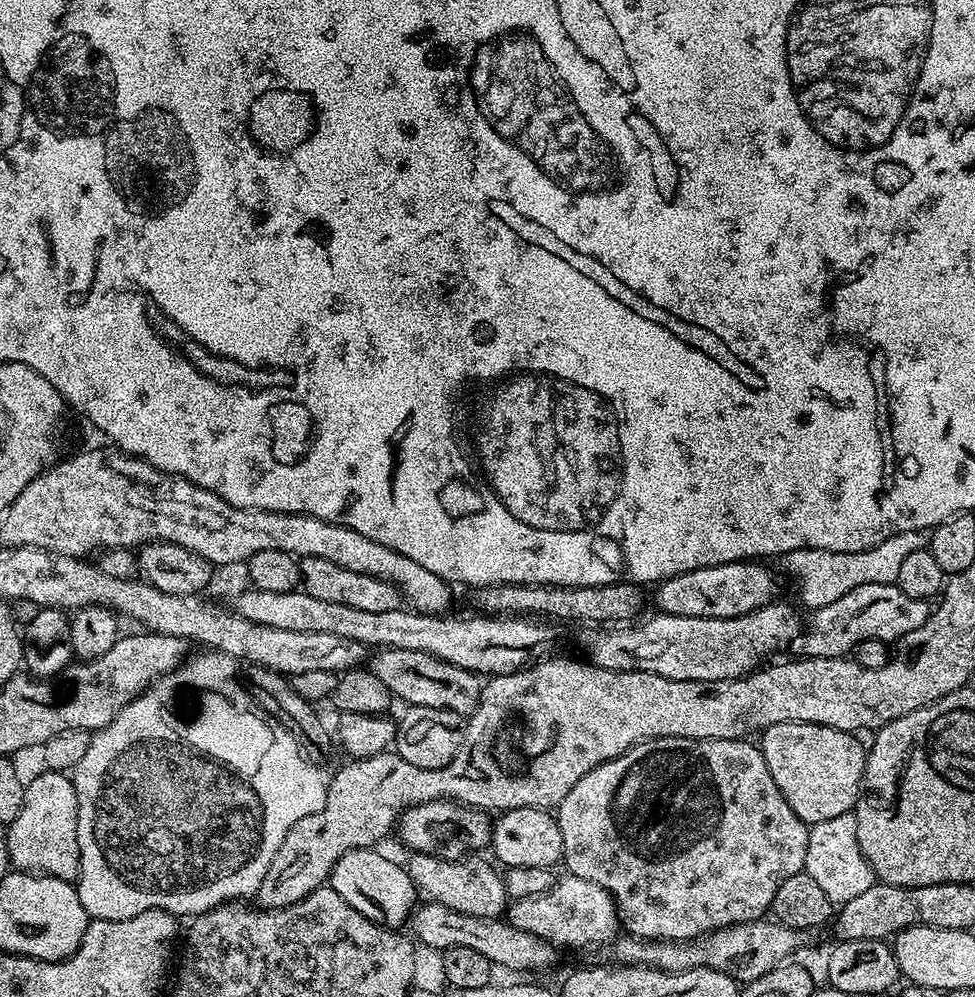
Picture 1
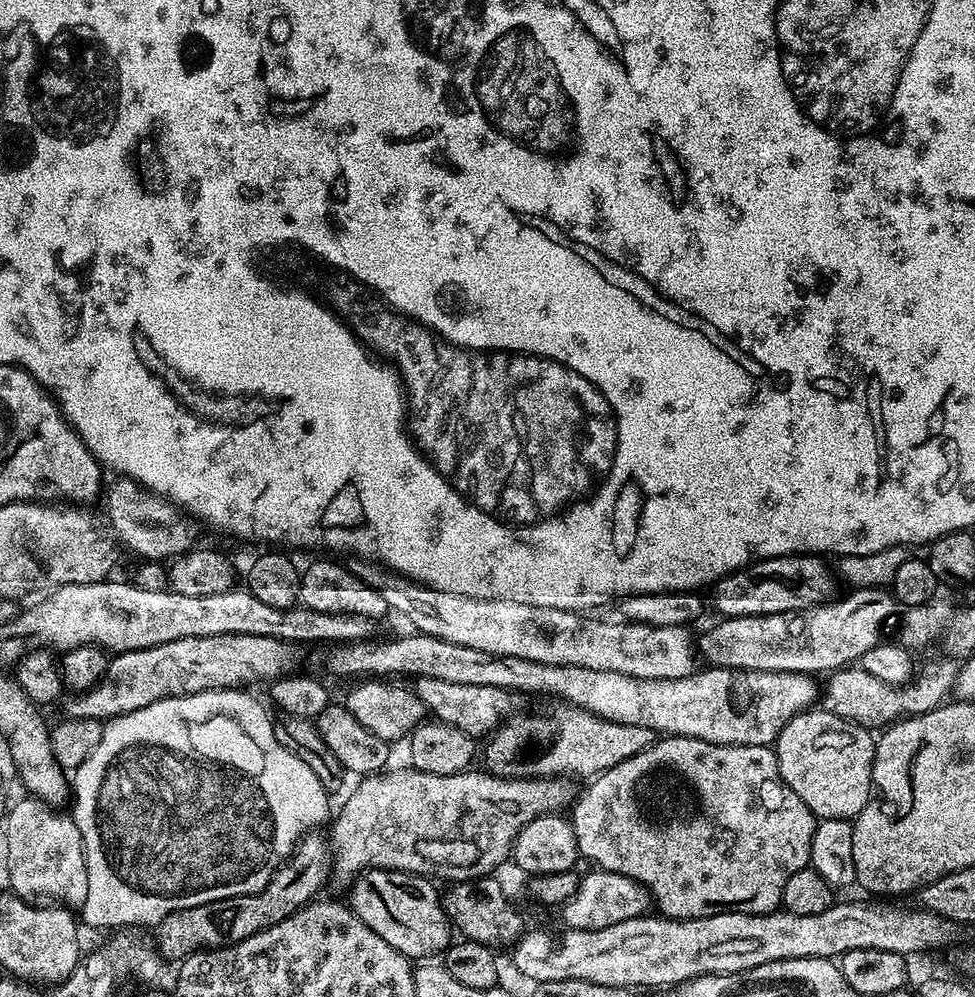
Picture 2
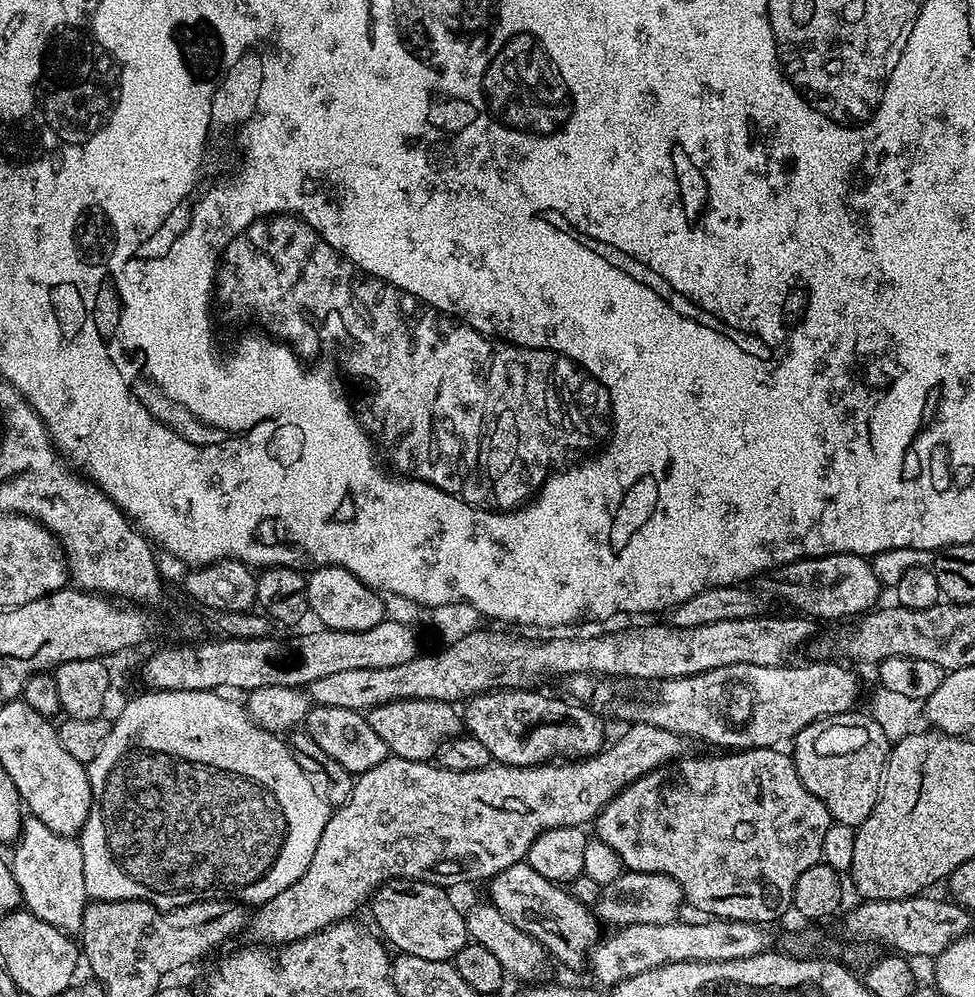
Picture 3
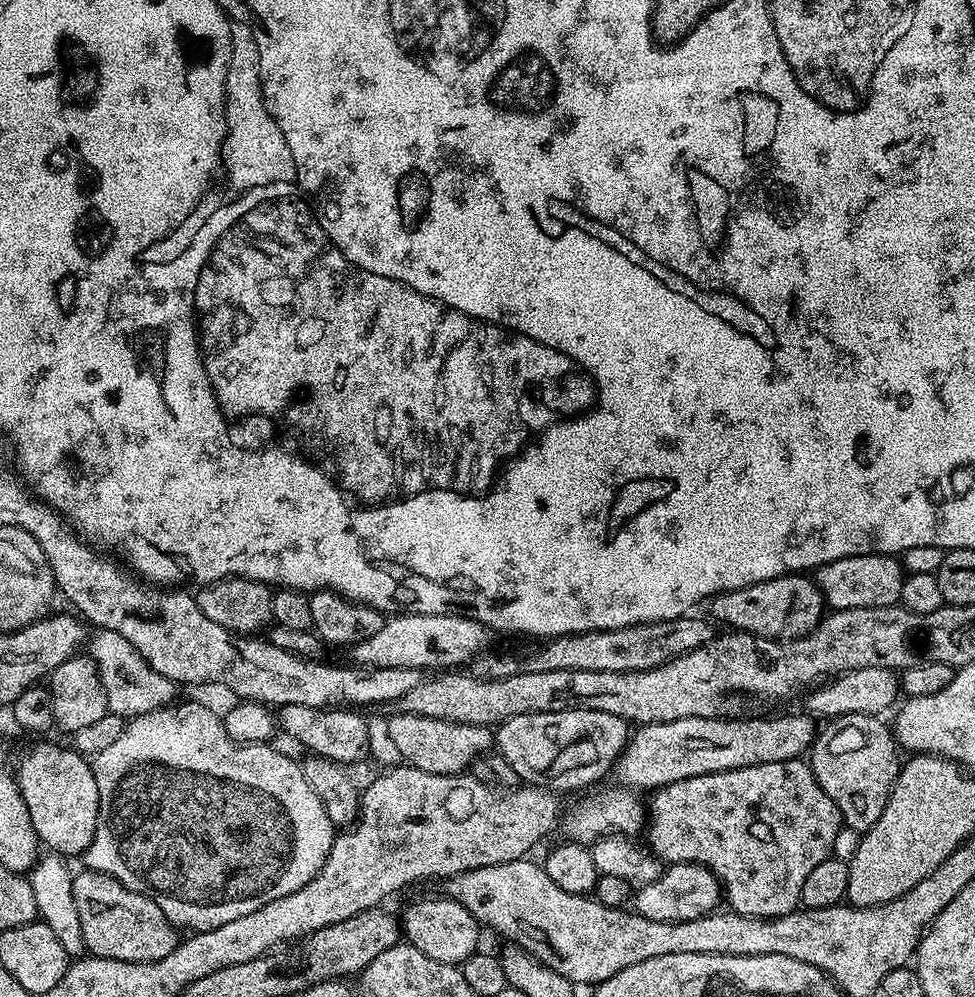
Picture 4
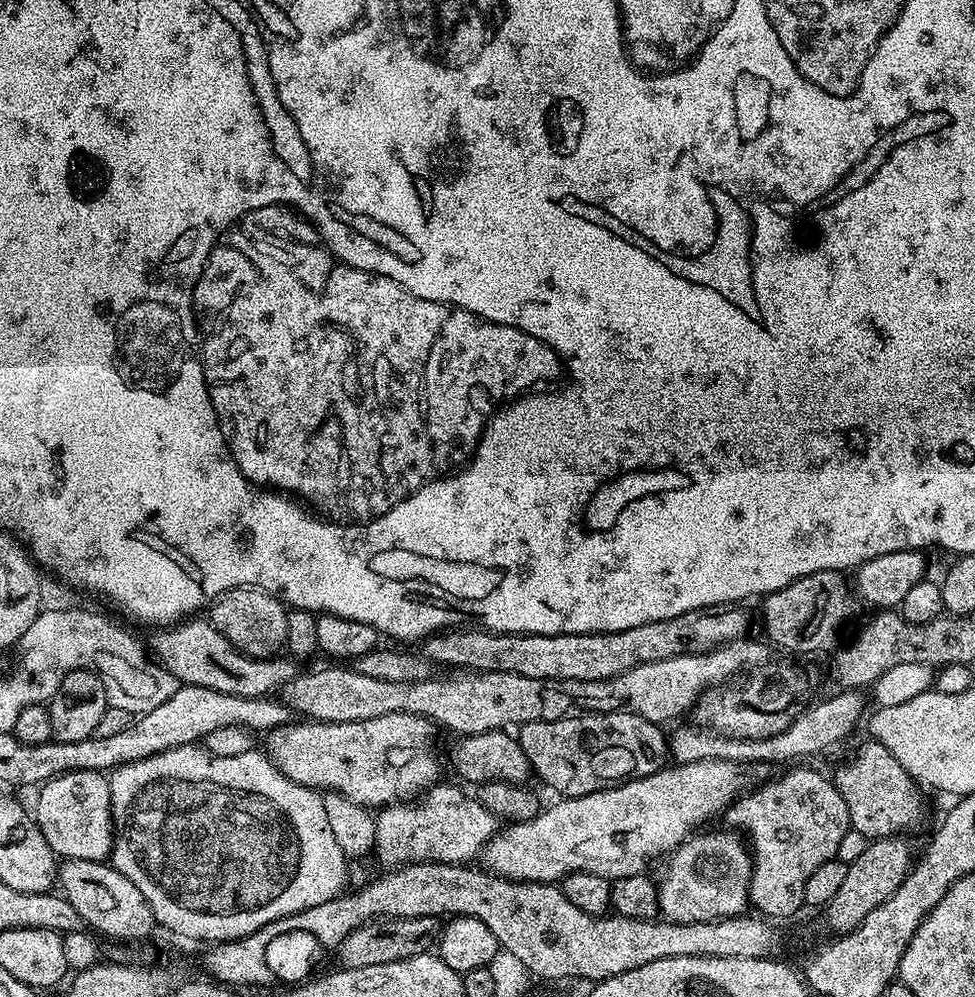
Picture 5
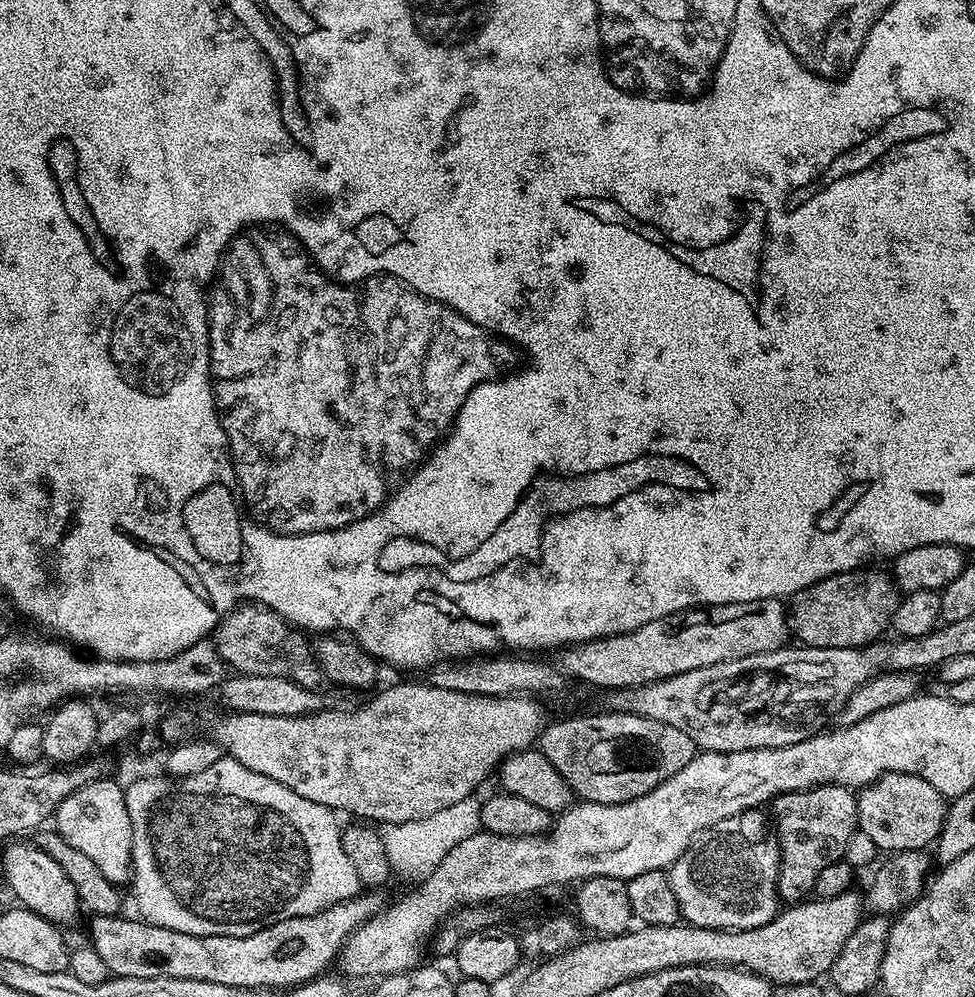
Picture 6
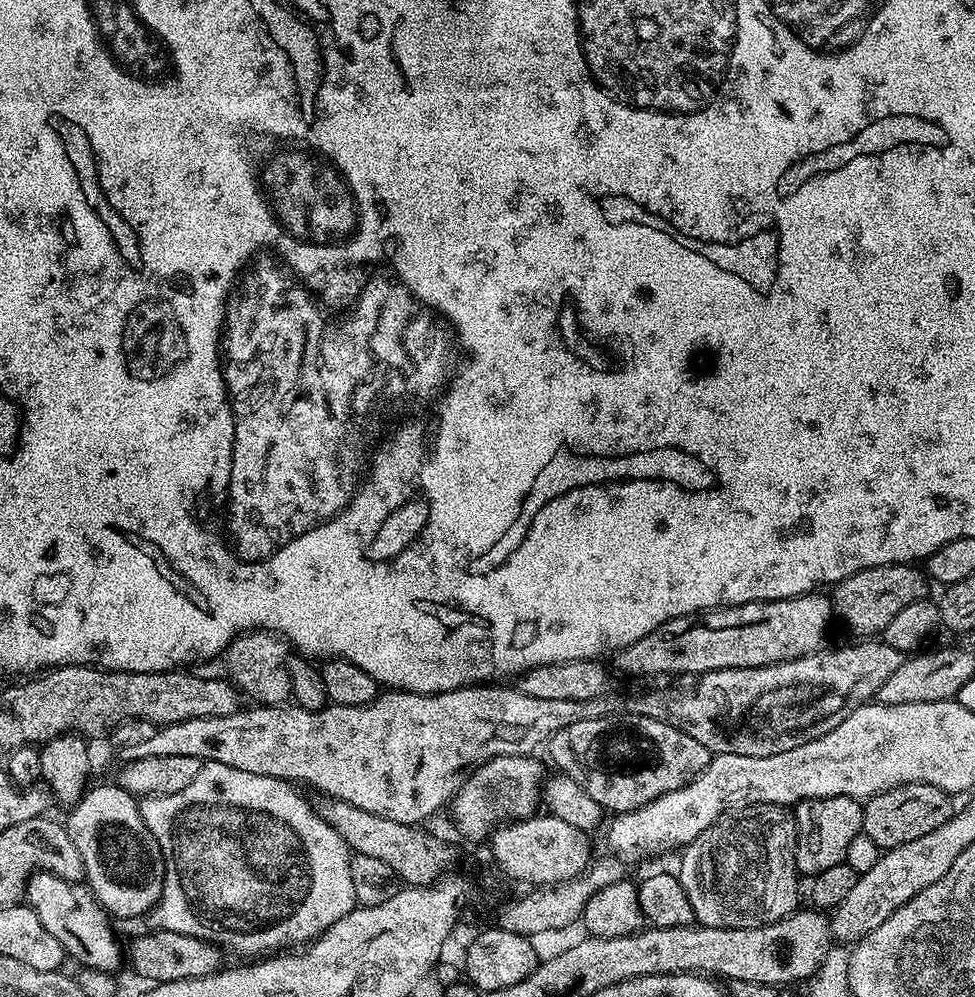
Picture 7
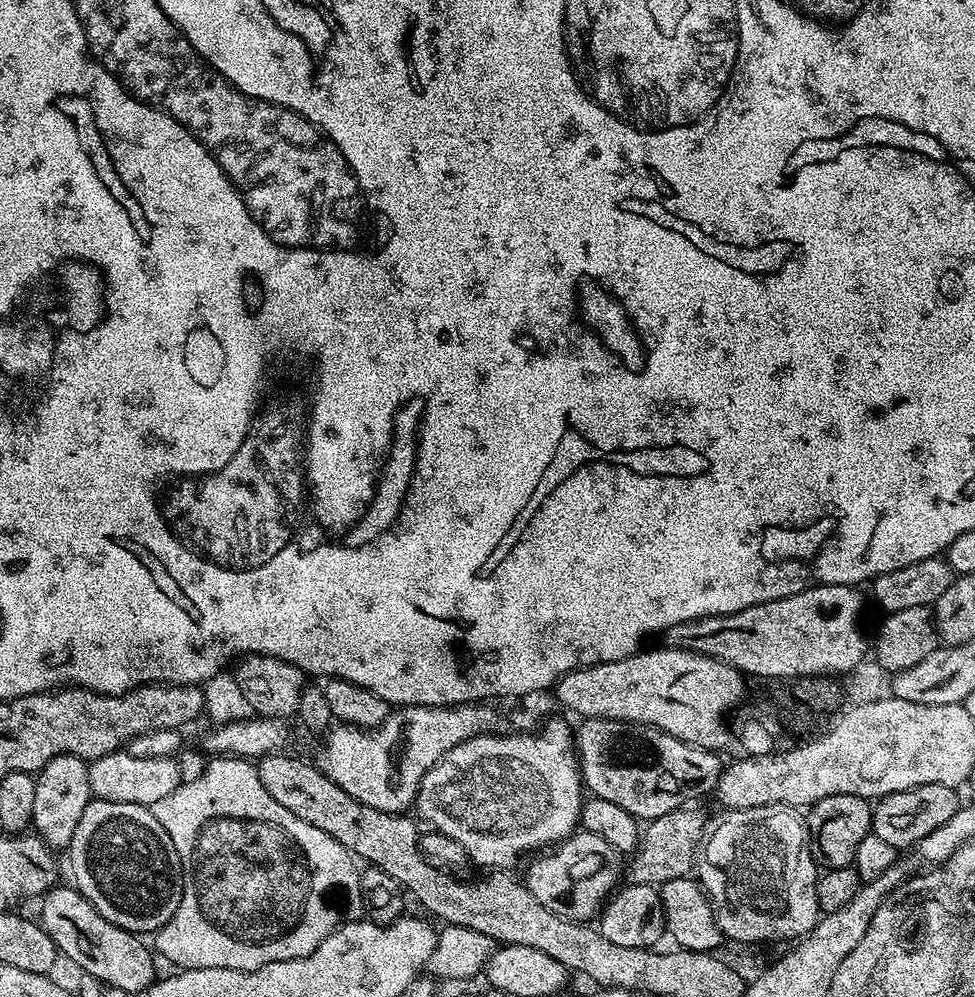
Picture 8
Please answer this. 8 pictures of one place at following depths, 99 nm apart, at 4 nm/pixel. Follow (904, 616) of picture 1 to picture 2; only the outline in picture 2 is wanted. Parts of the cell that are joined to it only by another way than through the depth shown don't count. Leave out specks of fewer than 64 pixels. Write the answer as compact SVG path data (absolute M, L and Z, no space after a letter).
M858 588L847 593L849 596L841 595L839 598L833 598L826 604L819 604L813 608L803 608L797 612L783 612L782 614L766 614L765 616L729 616L721 619L721 624L716 624L713 628L705 630L701 636L698 636L698 644L704 652L709 656L713 665L722 668L739 668L742 672L801 672L804 676L812 676L816 672L824 672L823 674L831 674L839 672L842 668L855 665L862 658L862 654L866 654L866 650L870 650L870 646L881 643L884 632L884 623L891 618L895 617L898 612L898 601L892 595L888 588Z

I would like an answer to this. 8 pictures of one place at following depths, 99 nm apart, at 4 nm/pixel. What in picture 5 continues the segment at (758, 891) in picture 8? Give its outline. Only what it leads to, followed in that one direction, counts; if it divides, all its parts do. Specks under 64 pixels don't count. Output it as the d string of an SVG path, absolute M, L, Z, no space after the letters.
M701 831L671 853L668 873L658 884L663 919L679 924L710 922L725 916L742 916L749 911L752 854L739 831L723 831Z

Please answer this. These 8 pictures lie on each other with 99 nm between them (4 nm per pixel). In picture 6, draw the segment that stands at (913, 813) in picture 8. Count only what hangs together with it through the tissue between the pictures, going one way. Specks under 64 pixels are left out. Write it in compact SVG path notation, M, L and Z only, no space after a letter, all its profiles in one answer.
M886 772L859 789L856 805L859 831L865 832L881 853L918 852L935 845L948 813L949 801L926 778L914 774Z

